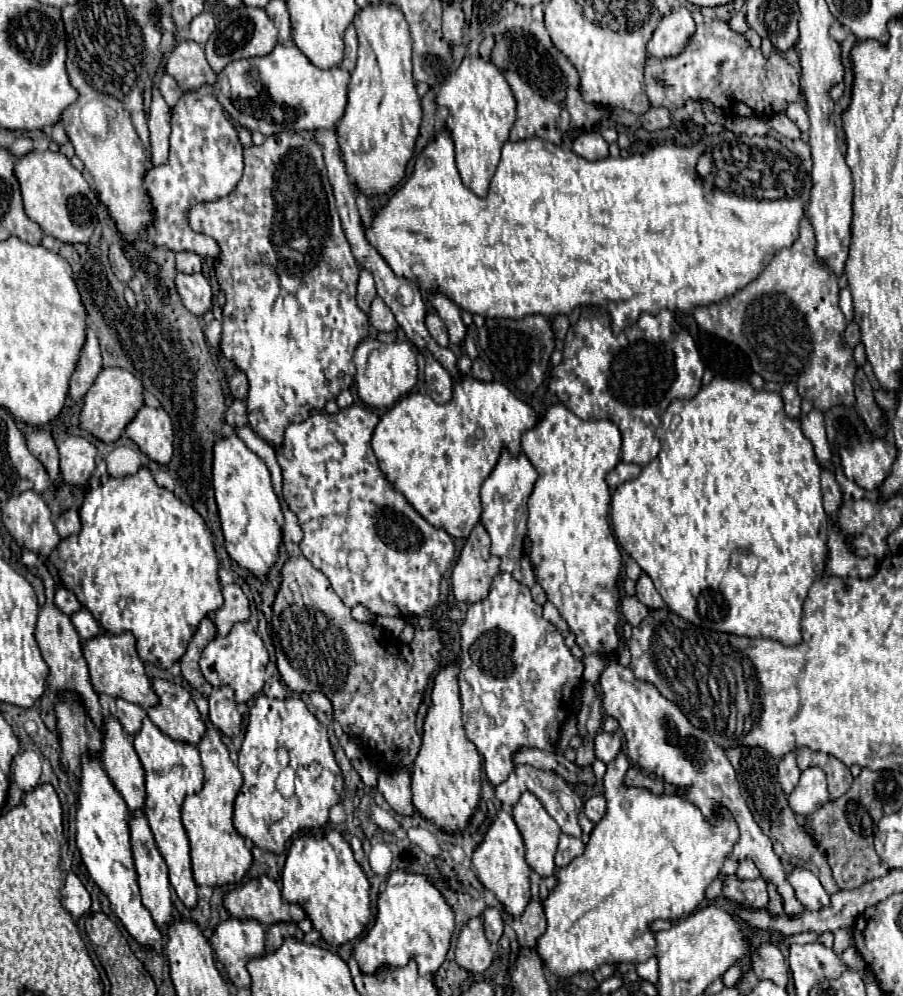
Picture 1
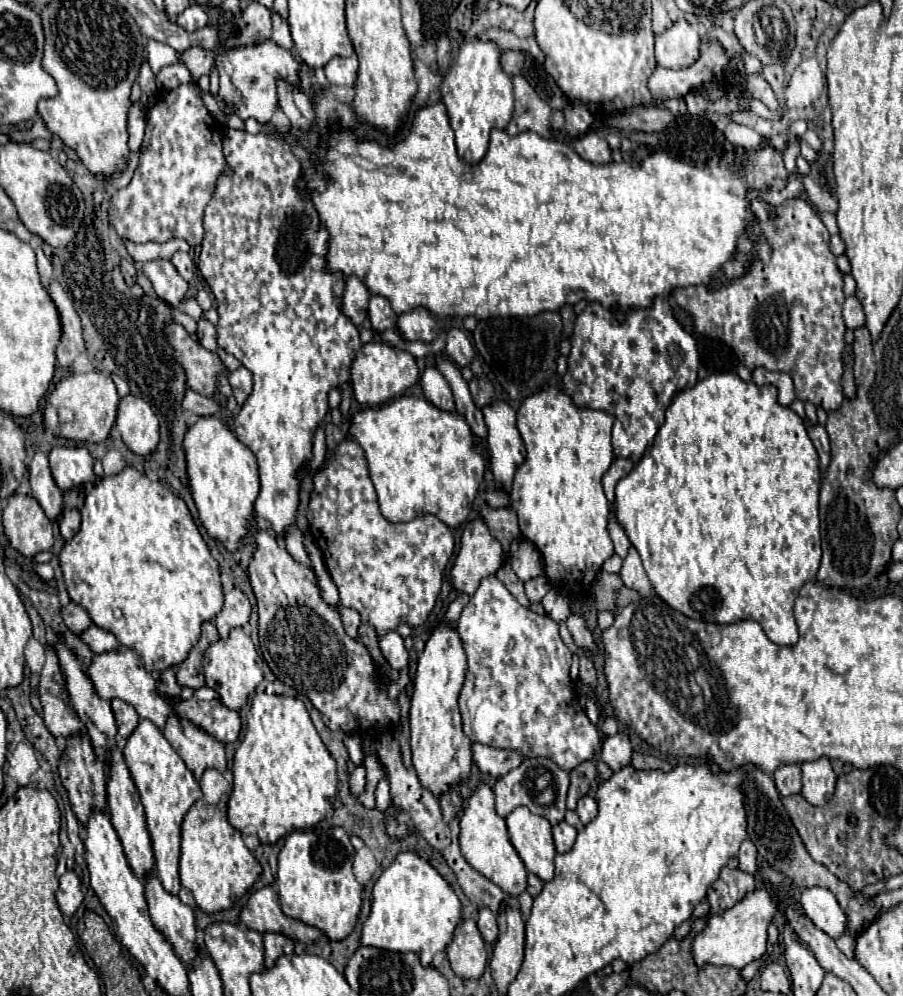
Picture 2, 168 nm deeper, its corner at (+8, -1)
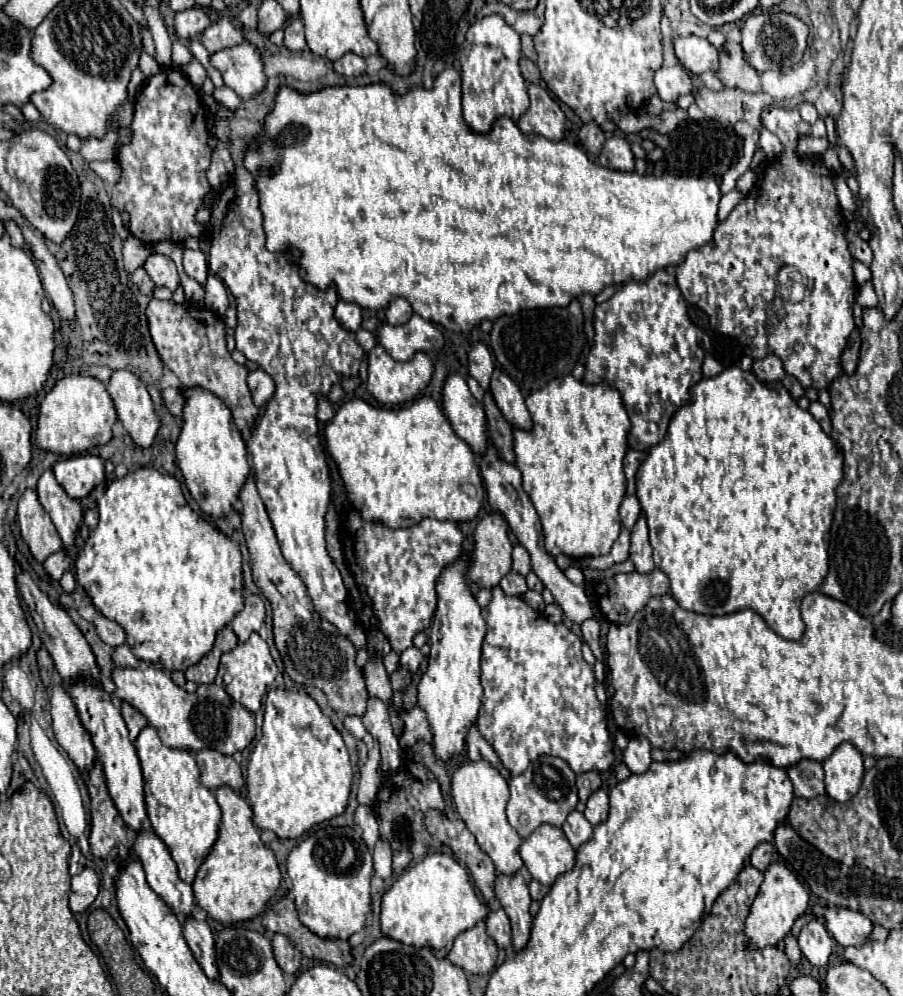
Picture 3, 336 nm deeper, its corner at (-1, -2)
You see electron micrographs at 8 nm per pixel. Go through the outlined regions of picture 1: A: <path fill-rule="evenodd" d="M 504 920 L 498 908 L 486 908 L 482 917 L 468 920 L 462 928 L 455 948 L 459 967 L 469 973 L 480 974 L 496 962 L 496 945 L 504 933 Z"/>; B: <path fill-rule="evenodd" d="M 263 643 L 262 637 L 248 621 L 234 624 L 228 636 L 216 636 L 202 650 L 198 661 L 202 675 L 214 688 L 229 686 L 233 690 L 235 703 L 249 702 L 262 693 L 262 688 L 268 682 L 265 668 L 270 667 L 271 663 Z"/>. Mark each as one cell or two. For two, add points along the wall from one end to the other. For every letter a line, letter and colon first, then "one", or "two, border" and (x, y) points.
A: two, border (482, 917), (484, 934), (494, 948)
B: one

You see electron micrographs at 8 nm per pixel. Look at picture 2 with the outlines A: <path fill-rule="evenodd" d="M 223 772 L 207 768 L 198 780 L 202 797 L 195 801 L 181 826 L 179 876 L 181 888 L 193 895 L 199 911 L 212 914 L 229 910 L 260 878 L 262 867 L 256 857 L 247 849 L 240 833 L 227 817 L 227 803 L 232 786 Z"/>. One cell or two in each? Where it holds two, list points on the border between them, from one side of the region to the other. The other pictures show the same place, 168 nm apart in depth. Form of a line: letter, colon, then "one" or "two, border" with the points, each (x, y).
A: one

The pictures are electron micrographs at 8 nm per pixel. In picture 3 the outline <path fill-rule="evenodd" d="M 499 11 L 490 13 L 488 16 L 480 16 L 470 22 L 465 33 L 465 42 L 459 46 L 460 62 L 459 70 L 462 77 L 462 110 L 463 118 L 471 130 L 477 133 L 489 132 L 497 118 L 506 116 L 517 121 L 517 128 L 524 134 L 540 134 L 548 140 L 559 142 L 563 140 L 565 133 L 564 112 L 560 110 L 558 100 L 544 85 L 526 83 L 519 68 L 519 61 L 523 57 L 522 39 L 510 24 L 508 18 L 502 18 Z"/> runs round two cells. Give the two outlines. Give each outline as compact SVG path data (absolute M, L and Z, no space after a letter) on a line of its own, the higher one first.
M499 11L490 13L488 16L480 16L470 22L469 28L465 33L465 42L459 46L460 62L462 68L459 70L462 77L462 110L463 118L471 130L477 133L489 132L497 118L506 116L518 121L518 118L526 112L529 107L528 83L525 82L519 68L519 61L523 57L522 39L510 24L508 18L502 18Z
M529 83L527 87L530 104L518 118L517 128L524 134L540 134L553 142L563 140L567 119L556 97L544 85Z

